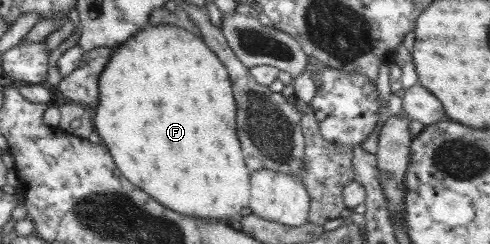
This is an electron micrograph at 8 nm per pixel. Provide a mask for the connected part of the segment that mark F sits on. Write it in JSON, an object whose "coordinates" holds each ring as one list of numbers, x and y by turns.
{"coordinates":[[146,24,140,32,136,32,132,38,128,38,124,44,114,48,113,54,109,56,108,64,104,67,102,74,98,76,98,99,96,111,92,113,94,130,104,140,104,145,110,150,116,168,128,178,132,184,142,188,146,194,156,198,162,206,175,210,178,214,190,217,208,217,209,220,220,220,222,222,239,219,240,210,249,206,250,202,250,171,246,169,243,150,240,146,241,140,236,134,237,107,234,101,232,84,229,74,220,59,200,38,184,28,173,24]]}

